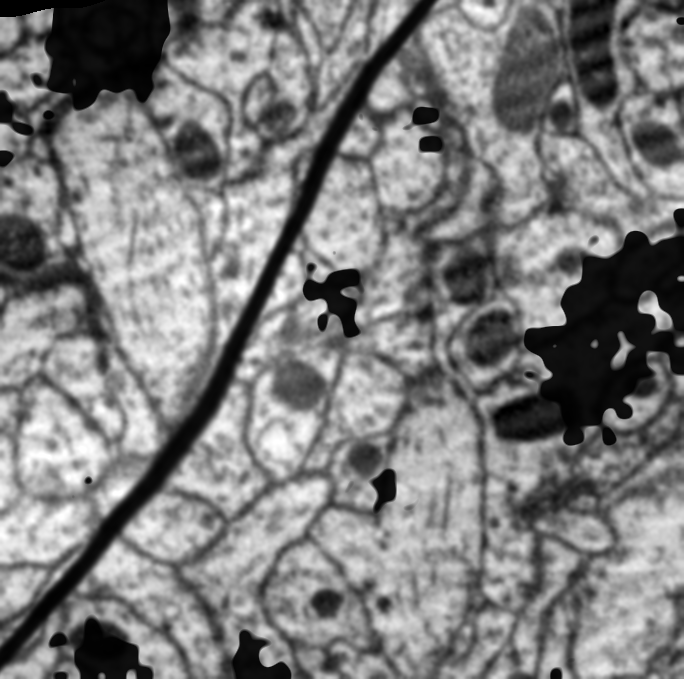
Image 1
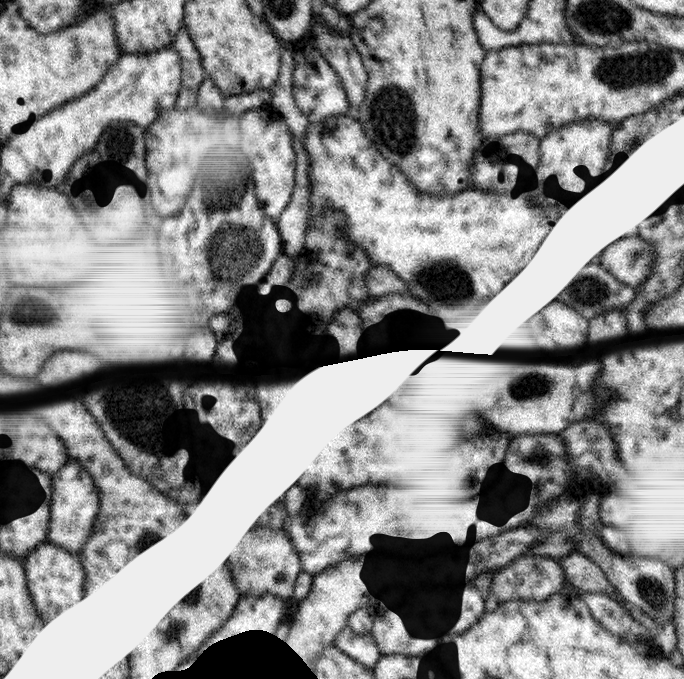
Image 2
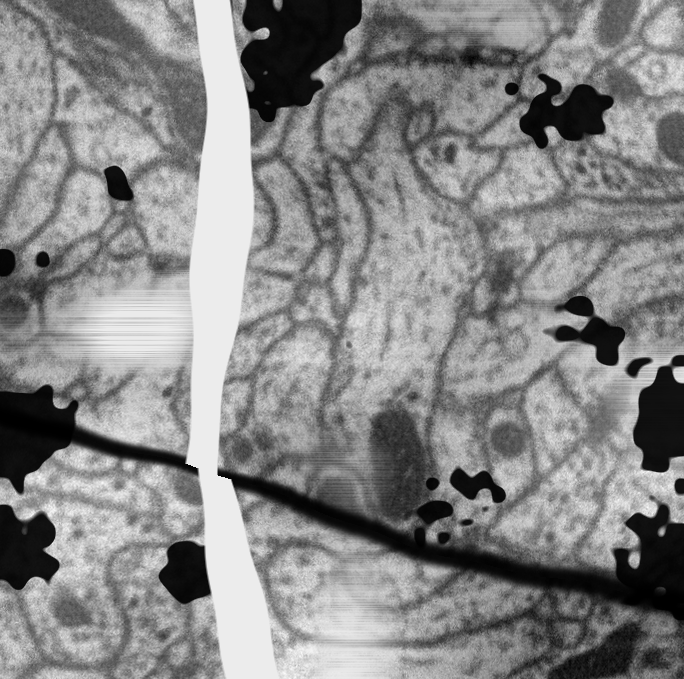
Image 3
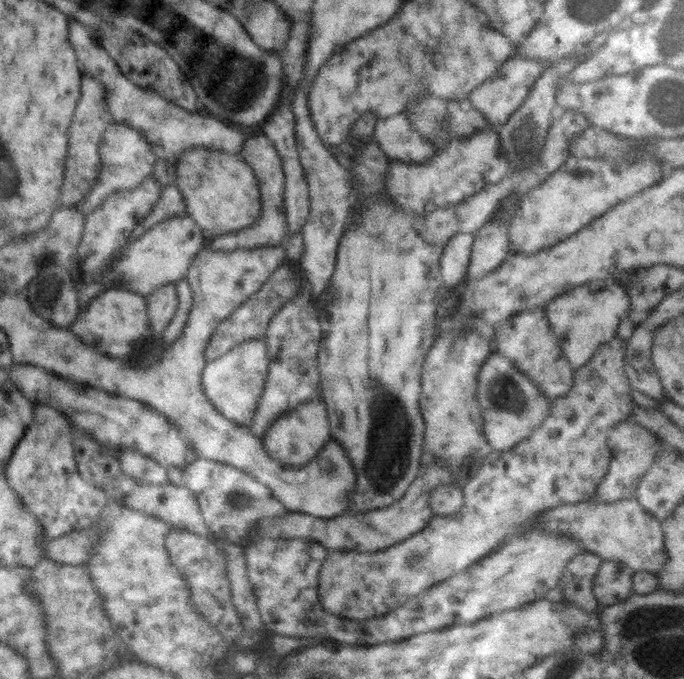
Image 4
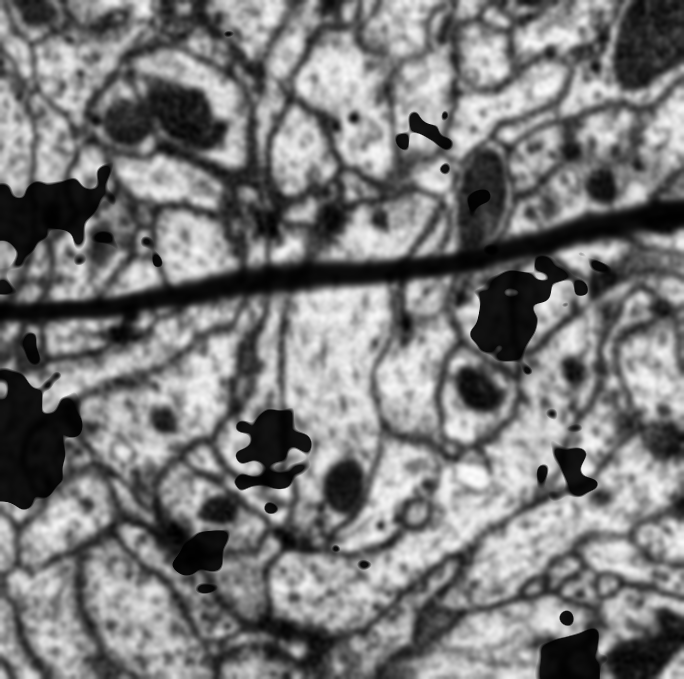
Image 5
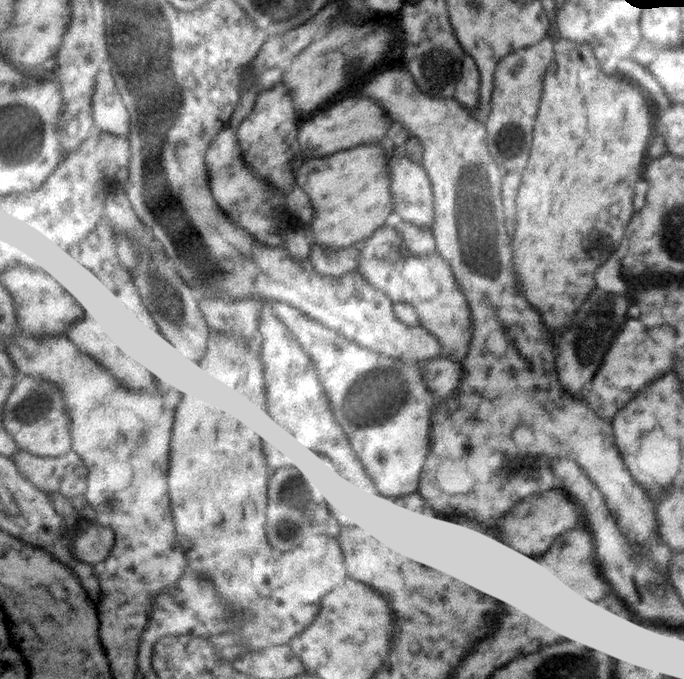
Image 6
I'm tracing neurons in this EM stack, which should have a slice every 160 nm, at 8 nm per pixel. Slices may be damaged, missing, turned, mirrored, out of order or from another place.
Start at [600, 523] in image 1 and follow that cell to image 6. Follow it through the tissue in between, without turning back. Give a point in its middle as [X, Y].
[93, 545]

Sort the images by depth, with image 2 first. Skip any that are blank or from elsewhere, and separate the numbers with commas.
2, 3, 4, 5, 6, 1

